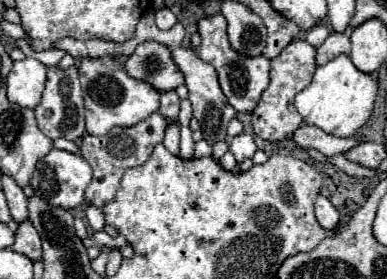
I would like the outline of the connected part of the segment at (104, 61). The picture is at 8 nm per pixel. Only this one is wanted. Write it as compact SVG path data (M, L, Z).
M114 56L106 58L84 58L80 66L80 84L84 90L84 104L86 104L86 132L94 136L102 136L110 132L114 126L134 126L140 120L146 120L152 112L158 110L160 92L156 92L150 84L142 80L134 80L126 74L122 62Z

